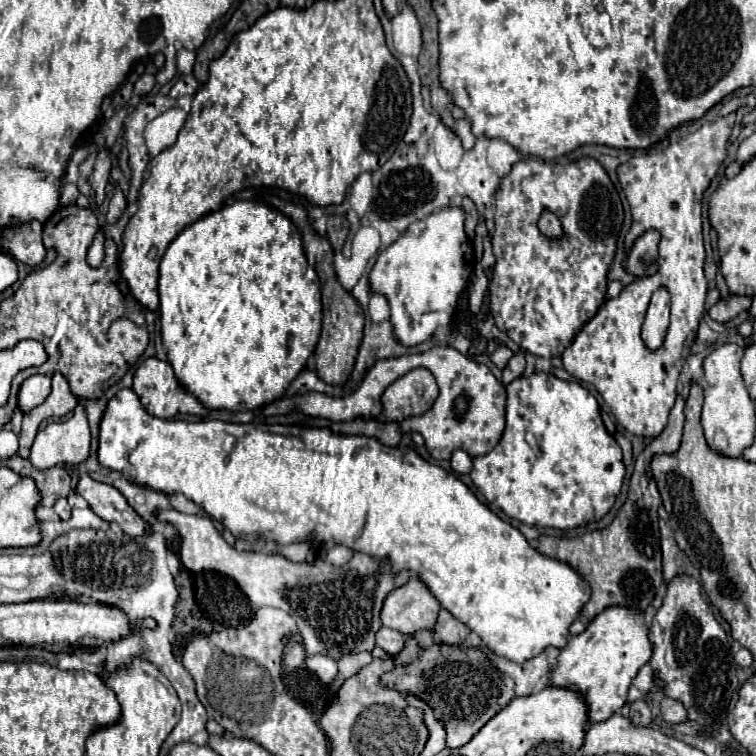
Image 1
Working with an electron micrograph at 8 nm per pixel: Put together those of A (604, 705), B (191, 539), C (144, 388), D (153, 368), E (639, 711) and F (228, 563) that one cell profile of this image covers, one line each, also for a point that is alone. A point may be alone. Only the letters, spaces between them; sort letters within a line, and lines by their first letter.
A
B F
C D
E

